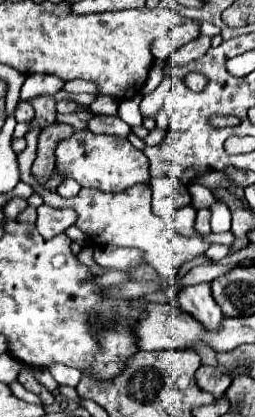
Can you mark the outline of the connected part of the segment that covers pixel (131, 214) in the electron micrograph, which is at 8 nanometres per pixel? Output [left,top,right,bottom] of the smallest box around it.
[20,165,234,279]

